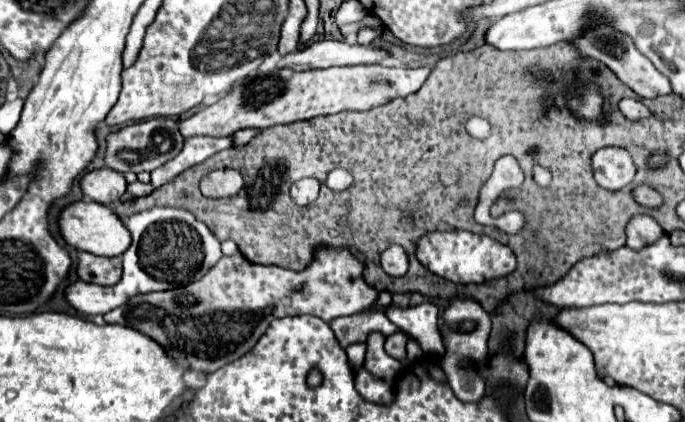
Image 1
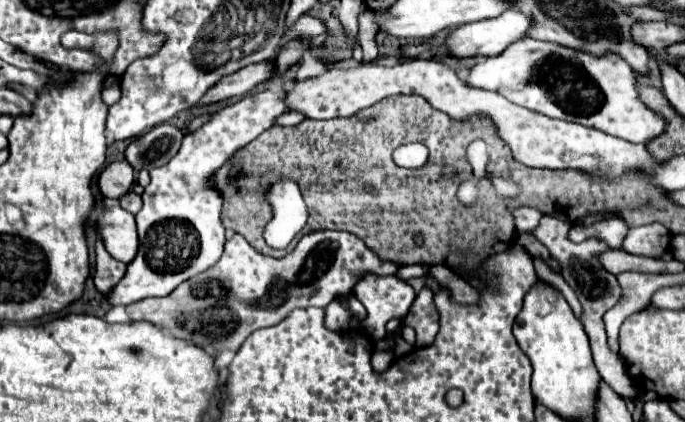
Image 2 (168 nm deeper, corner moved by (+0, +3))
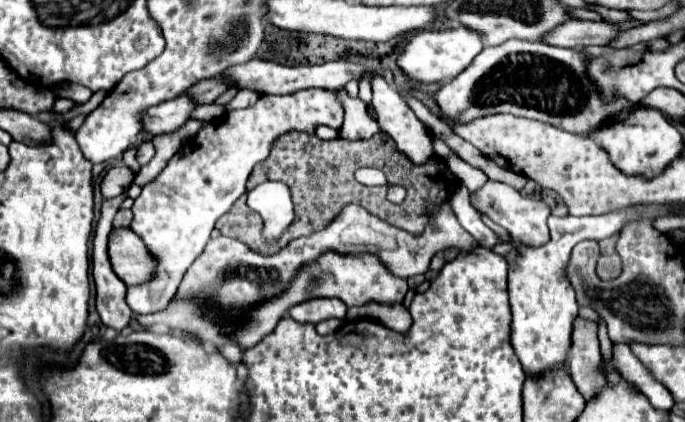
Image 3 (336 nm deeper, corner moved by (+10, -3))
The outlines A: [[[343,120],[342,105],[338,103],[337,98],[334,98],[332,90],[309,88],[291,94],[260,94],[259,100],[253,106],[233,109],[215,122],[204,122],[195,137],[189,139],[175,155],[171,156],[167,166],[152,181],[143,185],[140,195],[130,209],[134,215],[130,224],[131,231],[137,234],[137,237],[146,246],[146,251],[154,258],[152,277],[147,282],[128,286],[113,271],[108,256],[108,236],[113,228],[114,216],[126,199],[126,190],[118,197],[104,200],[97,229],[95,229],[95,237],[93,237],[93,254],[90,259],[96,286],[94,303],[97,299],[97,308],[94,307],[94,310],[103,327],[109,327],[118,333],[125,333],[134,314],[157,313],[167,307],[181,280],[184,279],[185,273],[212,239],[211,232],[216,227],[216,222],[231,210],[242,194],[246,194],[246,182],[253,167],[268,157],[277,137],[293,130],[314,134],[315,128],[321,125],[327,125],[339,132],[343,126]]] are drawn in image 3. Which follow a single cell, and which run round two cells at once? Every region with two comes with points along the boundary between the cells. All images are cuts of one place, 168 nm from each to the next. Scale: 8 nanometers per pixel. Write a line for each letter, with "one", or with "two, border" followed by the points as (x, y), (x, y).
A: two, border (128, 286), (125, 291), (125, 301), (134, 313)

